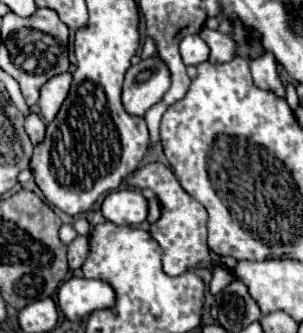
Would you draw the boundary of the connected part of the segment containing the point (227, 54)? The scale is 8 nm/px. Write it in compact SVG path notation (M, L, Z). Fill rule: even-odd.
M203 29L199 33L203 37L203 41L209 45L211 55L209 55L209 63L227 63L235 57L235 49L237 43L233 41L231 35L225 35L221 31L211 31L211 29Z

